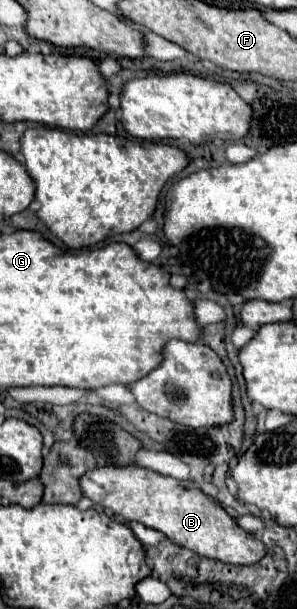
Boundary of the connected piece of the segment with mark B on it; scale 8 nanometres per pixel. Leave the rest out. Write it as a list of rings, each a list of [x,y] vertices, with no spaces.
[[[104,466],[84,474],[84,478],[80,478],[80,488],[82,494],[96,506],[112,510],[116,516],[122,516],[124,522],[136,520],[154,528],[174,544],[184,546],[198,556],[222,560],[226,564],[254,564],[266,554],[264,544],[244,532],[222,506],[218,506],[202,490],[176,478],[160,476],[140,466]]]

